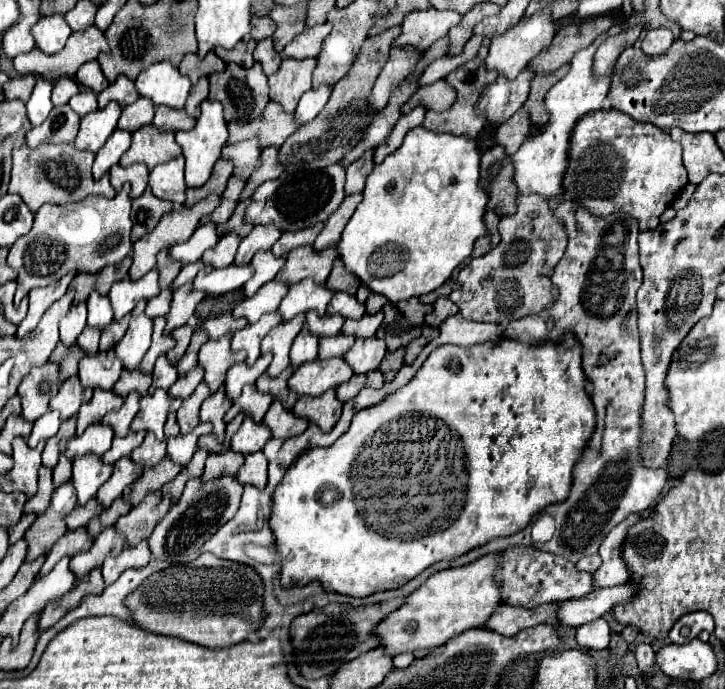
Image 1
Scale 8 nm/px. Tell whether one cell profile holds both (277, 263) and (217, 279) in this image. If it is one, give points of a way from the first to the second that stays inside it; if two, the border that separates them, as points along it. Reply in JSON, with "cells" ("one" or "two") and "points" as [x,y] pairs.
{"cells":"two","points":[[242,289],[242,287],[254,276],[255,269],[253,268],[253,265],[251,263]]}

